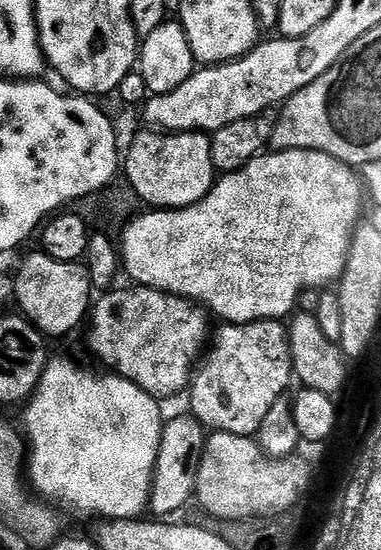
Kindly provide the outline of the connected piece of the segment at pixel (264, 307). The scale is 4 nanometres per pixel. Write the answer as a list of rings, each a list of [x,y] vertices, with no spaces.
[[[285,150],[283,152],[268,152],[266,155],[260,155],[254,157],[253,160],[248,163],[244,169],[238,169],[236,173],[229,173],[220,176],[216,180],[215,184],[212,185],[211,190],[207,192],[206,197],[200,199],[195,205],[190,205],[188,209],[161,209],[158,211],[147,211],[144,217],[139,217],[127,230],[124,228],[123,233],[123,249],[121,245],[121,269],[124,274],[128,273],[132,277],[134,284],[136,286],[142,287],[144,289],[159,289],[163,293],[173,293],[176,297],[186,297],[188,301],[192,303],[202,303],[212,314],[216,313],[224,322],[234,323],[237,325],[248,325],[250,321],[274,321],[276,319],[283,319],[287,316],[286,313],[290,311],[291,308],[296,308],[297,302],[302,298],[303,294],[308,291],[319,291],[324,287],[322,285],[327,285],[330,283],[338,282],[339,278],[343,276],[343,268],[347,265],[347,256],[351,250],[352,238],[356,235],[357,226],[360,224],[359,216],[363,213],[363,197],[365,201],[365,189],[361,184],[360,178],[357,176],[356,170],[350,165],[346,165],[344,162],[338,161],[338,159],[330,157],[329,154],[323,154],[319,150]]]

